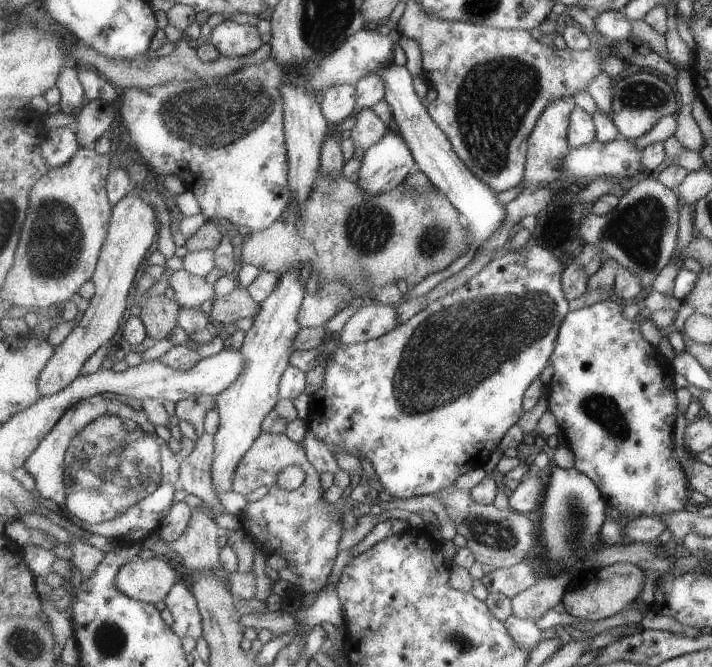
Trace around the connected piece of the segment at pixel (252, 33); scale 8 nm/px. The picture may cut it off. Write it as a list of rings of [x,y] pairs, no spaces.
[[[224,20],[210,30],[208,41],[213,43],[222,55],[240,59],[253,54],[261,48],[263,40],[254,26],[247,23],[237,24]]]

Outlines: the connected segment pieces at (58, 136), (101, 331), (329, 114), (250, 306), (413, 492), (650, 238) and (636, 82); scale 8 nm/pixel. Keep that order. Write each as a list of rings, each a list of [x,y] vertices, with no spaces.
[[[71,125],[50,130],[42,142],[42,155],[49,167],[68,163],[79,149],[78,136]]]
[[[126,196],[113,208],[112,219],[108,227],[106,243],[103,245],[98,267],[92,278],[95,295],[89,300],[89,306],[82,314],[78,325],[72,329],[66,339],[55,349],[39,379],[42,396],[52,395],[67,388],[81,374],[85,362],[104,344],[112,343],[117,332],[123,326],[127,312],[127,298],[135,282],[135,276],[143,260],[154,249],[157,242],[158,218],[154,207],[141,198]]]
[[[345,84],[330,88],[321,96],[323,114],[331,126],[341,124],[358,113],[356,96],[356,86]]]
[[[243,286],[233,288],[227,296],[215,299],[210,310],[210,318],[214,327],[233,324],[241,318],[255,318],[260,311],[260,304]]]
[[[532,241],[519,250],[509,249],[495,257],[479,274],[476,274],[466,285],[454,290],[443,298],[434,300],[425,308],[412,316],[405,324],[384,334],[381,338],[371,339],[366,343],[344,344],[338,346],[330,356],[323,386],[309,396],[309,413],[307,415],[308,430],[322,440],[336,456],[341,451],[367,460],[378,475],[379,482],[392,498],[411,498],[424,494],[437,494],[448,486],[454,485],[459,476],[463,476],[471,468],[483,468],[491,454],[499,448],[505,434],[519,422],[523,416],[526,390],[532,382],[549,366],[558,342],[558,334],[566,316],[570,314],[570,302],[565,298],[561,284],[563,268],[558,256],[550,249]]]
[[[648,176],[632,186],[623,195],[619,206],[606,215],[589,215],[581,221],[579,234],[587,244],[598,244],[603,252],[613,258],[623,270],[640,278],[644,293],[653,288],[659,274],[672,261],[678,247],[680,219],[680,198],[674,189],[663,186],[657,178]]]
[[[638,72],[621,79],[614,85],[613,94],[611,118],[625,139],[636,141],[651,132],[663,117],[679,113],[679,100],[675,96],[675,90],[651,72]]]

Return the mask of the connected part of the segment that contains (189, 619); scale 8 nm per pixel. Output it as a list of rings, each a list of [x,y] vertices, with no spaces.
[[[179,580],[164,602],[174,618],[171,627],[181,638],[190,636],[196,641],[204,636],[203,617],[191,587]]]

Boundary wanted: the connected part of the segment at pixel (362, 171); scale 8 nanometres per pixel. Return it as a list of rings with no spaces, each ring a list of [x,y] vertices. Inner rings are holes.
[[[389,132],[379,144],[364,153],[357,177],[360,187],[369,195],[388,193],[402,184],[417,169],[411,149],[398,133]]]

